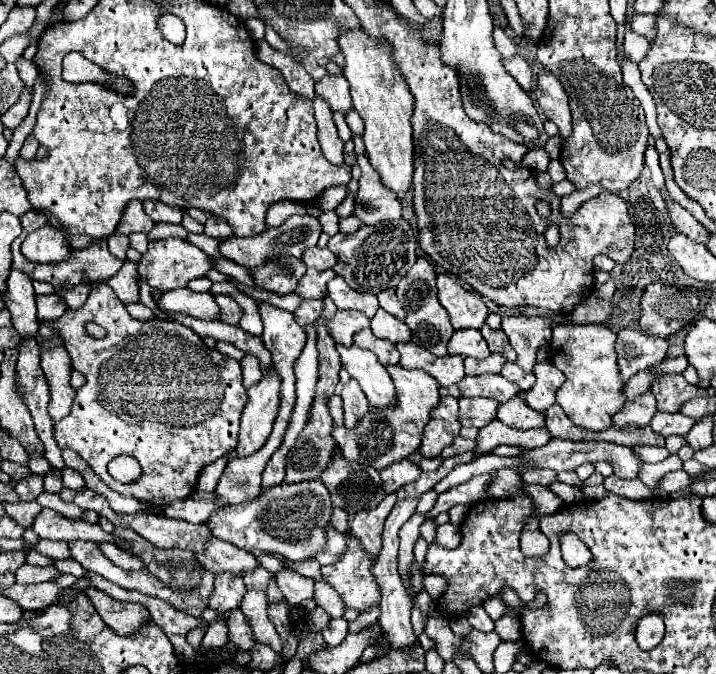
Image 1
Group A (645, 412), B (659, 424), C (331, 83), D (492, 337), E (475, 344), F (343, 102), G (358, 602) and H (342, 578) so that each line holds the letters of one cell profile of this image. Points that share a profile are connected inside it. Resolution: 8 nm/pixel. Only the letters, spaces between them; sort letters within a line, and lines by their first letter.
A
B
C F
D
E
G H

